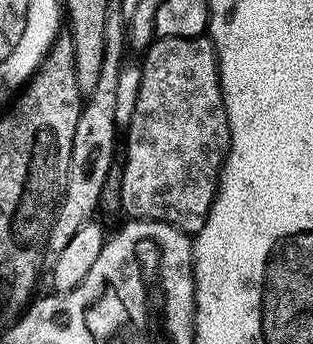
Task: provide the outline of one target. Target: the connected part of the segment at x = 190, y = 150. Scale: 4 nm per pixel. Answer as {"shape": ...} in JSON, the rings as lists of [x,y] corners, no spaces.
{"shape":[[[203,34],[192,38],[172,38],[158,36],[141,57],[142,77],[140,78],[140,94],[136,94],[136,110],[130,119],[126,136],[126,169],[122,172],[122,212],[135,220],[155,220],[168,226],[176,226],[187,234],[196,234],[210,217],[214,200],[218,196],[218,177],[222,175],[222,165],[226,163],[226,154],[230,150],[230,123],[226,113],[226,100],[222,96],[222,73],[218,70],[218,51],[214,49],[214,41],[209,35]]]}

